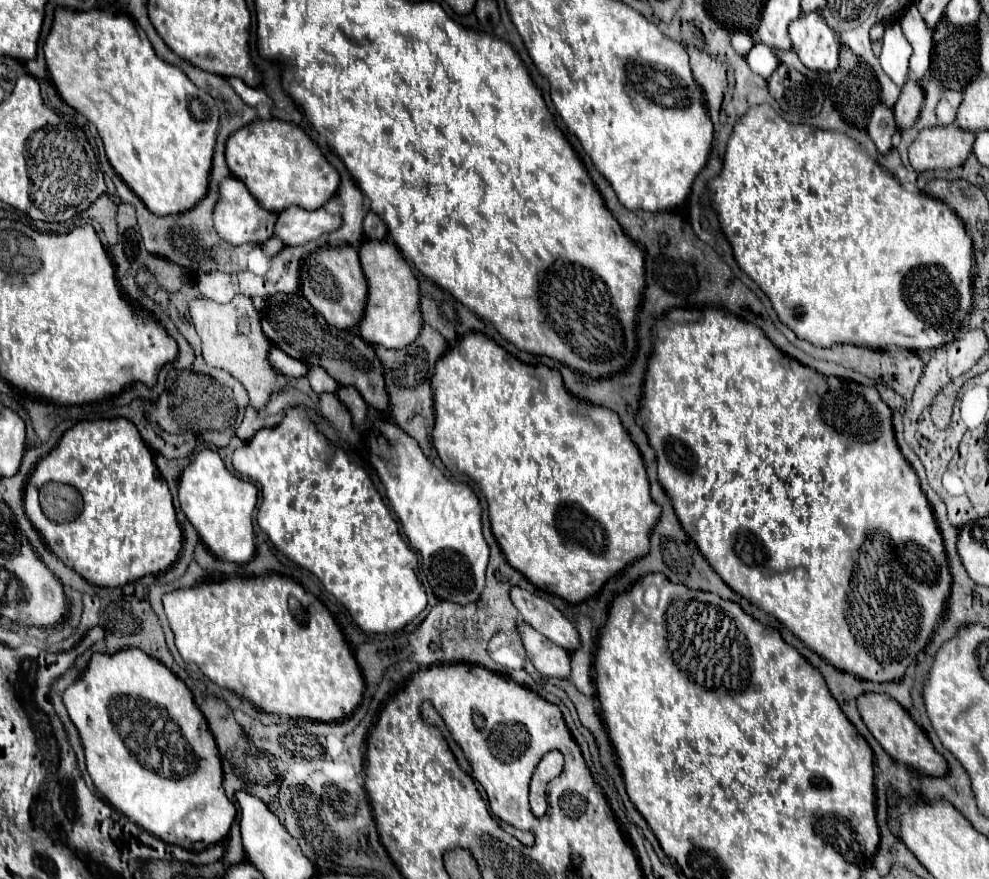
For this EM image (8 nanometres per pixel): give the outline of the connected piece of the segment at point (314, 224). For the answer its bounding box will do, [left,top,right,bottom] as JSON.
[276,207,340,245]

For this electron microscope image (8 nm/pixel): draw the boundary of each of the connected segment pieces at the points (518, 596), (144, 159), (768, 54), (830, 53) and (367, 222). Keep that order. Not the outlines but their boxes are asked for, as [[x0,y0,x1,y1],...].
[[510,587,580,651],[44,9,220,215],[746,43,780,79],[790,13,840,71],[364,211,386,239]]

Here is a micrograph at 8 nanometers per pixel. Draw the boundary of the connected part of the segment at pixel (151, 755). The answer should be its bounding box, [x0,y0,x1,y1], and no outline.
[64,649,236,851]

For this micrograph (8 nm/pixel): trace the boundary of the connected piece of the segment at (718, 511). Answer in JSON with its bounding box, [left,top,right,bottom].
[638,309,952,683]

